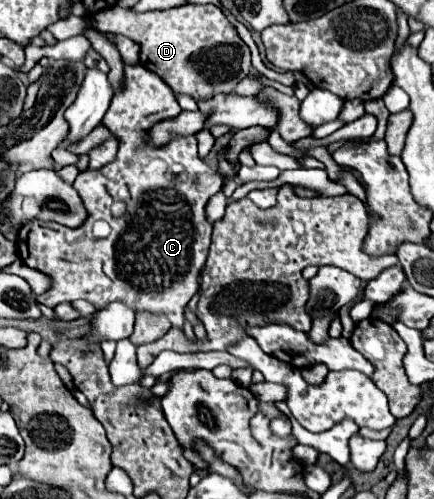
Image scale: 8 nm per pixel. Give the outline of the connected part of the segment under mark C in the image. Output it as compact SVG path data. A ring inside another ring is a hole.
M123 66L123 84L115 92L113 102L103 118L103 126L113 130L115 138L119 140L119 154L113 162L105 164L99 170L85 170L79 172L75 180L75 190L81 194L83 204L89 212L87 222L71 230L67 226L61 226L57 222L43 222L33 220L19 230L17 238L17 252L25 266L47 272L51 278L51 288L37 296L35 300L39 304L45 304L49 308L55 308L61 302L75 302L75 300L89 300L95 304L95 308L105 308L113 300L121 300L133 310L149 310L157 314L167 314L173 326L183 326L185 316L183 310L197 292L197 280L199 272L205 266L209 244L211 244L211 230L205 216L205 206L213 194L217 194L223 186L223 178L215 174L211 168L205 166L205 162L197 156L197 140L195 136L181 136L171 140L165 146L153 146L145 142L145 134L149 128L165 118L175 118L175 114L181 112L181 106L171 94L171 88L161 82L161 78L143 68L137 66ZM151 156L161 158L161 162L147 162ZM95 220L105 220L111 226L111 234L107 238L95 238L91 228Z

